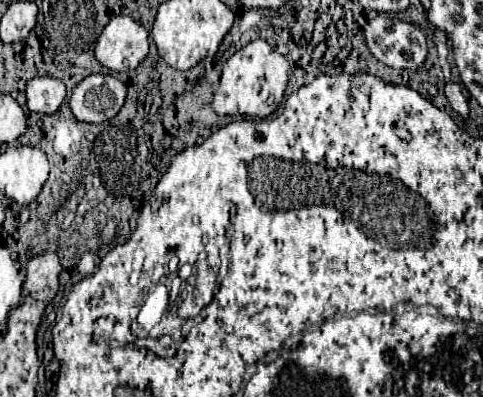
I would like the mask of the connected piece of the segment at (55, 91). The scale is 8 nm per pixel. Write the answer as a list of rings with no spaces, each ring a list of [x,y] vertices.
[[[34,77],[26,85],[26,105],[32,113],[56,113],[66,99],[66,87],[54,77]]]

